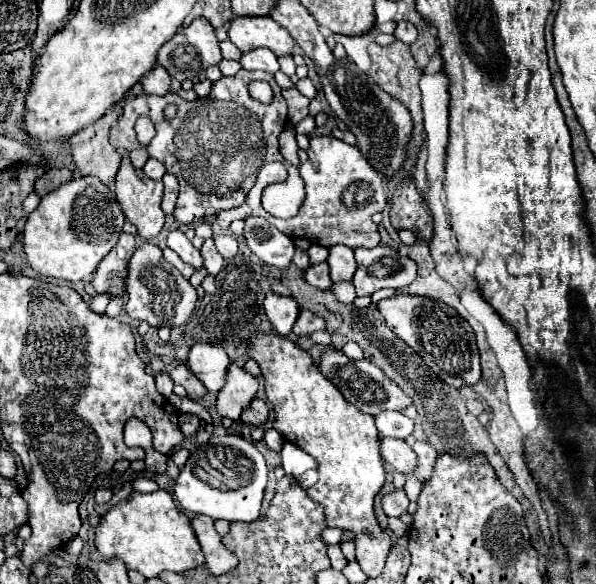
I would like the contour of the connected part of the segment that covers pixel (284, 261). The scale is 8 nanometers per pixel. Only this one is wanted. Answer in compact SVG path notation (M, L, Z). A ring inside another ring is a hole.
M251 217L245 221L245 241L249 249L267 265L287 269L295 255L295 243L275 227L263 227L263 219Z

